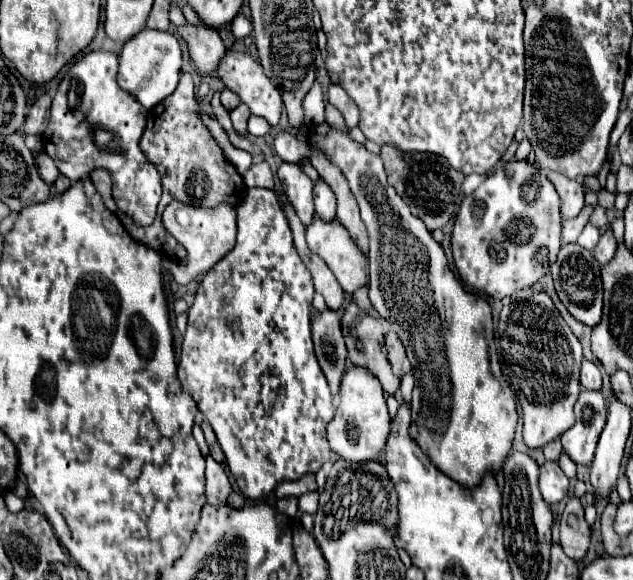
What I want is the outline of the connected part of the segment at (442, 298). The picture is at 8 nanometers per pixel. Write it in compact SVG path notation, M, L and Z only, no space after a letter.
M327 122L313 126L307 136L311 144L317 144L327 154L327 158L341 168L351 186L351 192L357 196L361 218L369 232L369 298L381 318L385 318L397 332L397 336L405 344L407 358L413 364L415 390L411 400L411 434L437 466L451 466L443 468L443 474L451 476L463 486L473 488L479 484L481 476L487 470L495 472L503 466L505 456L511 452L511 442L517 426L515 398L509 384L503 380L501 364L497 358L489 302L481 298L479 304L473 294L465 292L461 282L449 270L449 262L441 244L431 236L425 224L421 224L421 220L411 214L409 206L401 200L393 186L387 184L387 176L379 156L367 152L363 144L351 140L347 134L337 132Z

